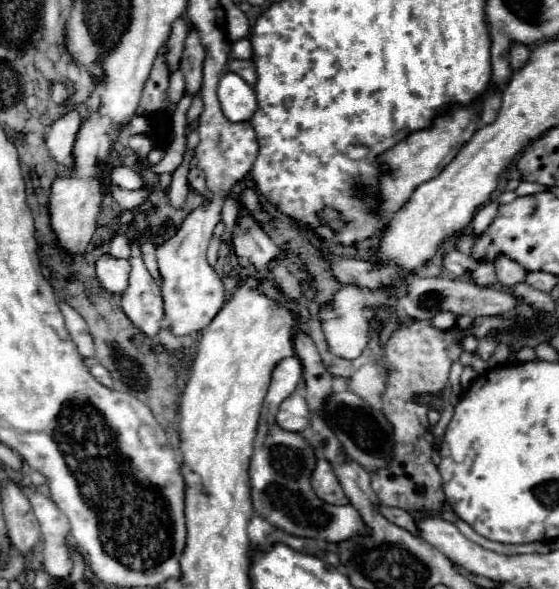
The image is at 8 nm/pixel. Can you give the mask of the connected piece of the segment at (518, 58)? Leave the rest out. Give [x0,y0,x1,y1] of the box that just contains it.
[511,43,531,71]

